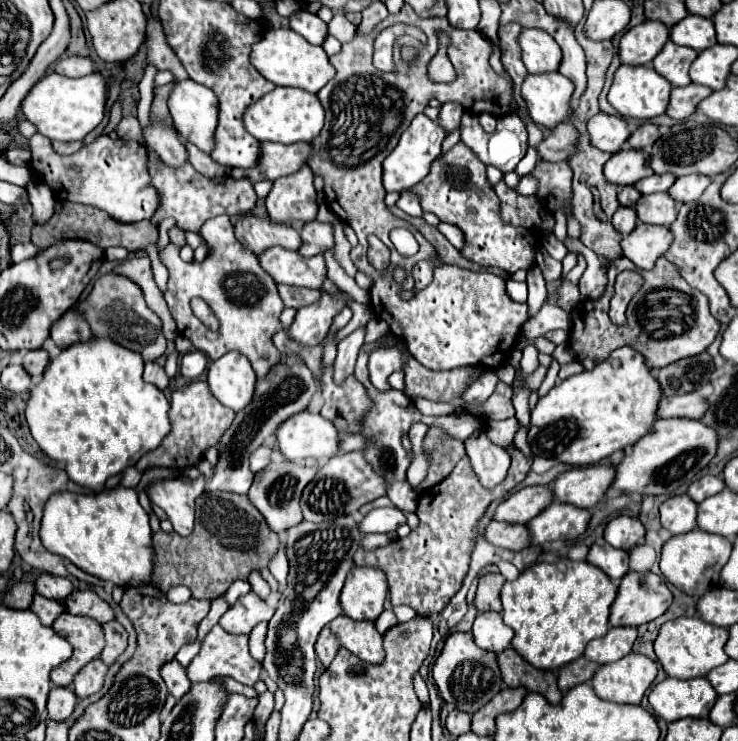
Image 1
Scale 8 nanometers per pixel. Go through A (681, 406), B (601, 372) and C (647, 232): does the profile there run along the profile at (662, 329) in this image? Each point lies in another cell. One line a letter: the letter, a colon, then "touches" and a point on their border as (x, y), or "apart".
A: apart
B: touches (634, 350)
C: touches (654, 264)

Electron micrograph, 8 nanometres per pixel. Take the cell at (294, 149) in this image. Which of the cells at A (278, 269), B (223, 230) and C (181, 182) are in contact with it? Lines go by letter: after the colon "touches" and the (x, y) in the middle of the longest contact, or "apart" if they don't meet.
A: apart
B: apart
C: touches (244, 178)

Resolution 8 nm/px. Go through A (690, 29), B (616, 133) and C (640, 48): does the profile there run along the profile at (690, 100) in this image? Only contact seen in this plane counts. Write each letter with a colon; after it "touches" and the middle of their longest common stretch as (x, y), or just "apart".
A: apart
B: apart
C: apart

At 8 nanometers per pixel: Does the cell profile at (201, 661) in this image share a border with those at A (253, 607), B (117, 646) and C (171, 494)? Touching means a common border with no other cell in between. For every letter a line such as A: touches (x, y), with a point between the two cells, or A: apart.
A: touches (230, 632)
B: apart
C: apart

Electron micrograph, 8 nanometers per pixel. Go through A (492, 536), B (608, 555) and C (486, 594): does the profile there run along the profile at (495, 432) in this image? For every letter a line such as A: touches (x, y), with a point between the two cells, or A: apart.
A: apart
B: apart
C: apart

